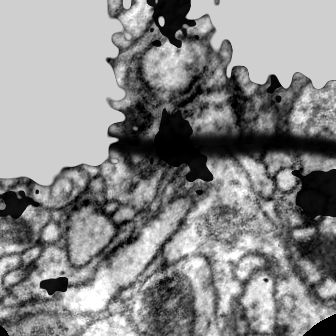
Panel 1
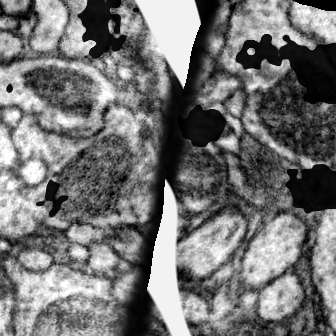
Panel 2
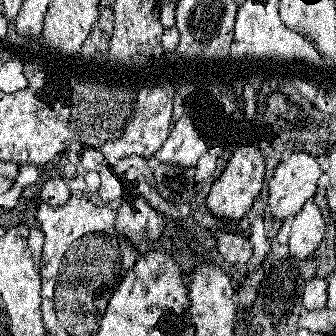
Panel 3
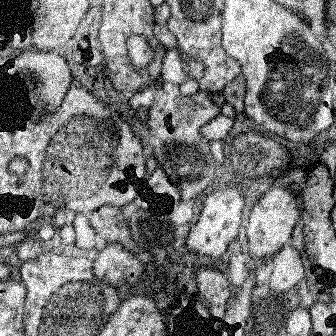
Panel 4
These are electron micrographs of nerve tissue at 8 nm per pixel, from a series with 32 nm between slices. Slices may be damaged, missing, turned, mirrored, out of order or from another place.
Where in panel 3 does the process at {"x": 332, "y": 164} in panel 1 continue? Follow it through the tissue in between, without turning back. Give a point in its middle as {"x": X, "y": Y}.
{"x": 83, "y": 261}

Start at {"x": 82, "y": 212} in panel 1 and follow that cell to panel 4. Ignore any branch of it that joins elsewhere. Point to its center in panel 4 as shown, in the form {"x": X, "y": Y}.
{"x": 141, "y": 52}

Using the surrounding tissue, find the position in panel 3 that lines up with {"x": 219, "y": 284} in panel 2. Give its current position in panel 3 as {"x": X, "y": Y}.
{"x": 256, "y": 225}

